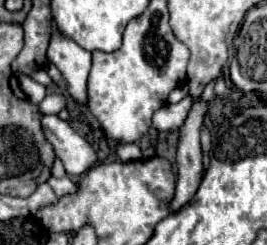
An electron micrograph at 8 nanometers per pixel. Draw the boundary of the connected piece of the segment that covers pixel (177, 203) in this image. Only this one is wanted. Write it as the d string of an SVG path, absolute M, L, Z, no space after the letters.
M195 101L181 129L181 141L177 147L177 191L171 201L173 211L185 207L201 185L203 163L201 163L199 129L201 129L205 111L207 111L207 105L203 101Z

